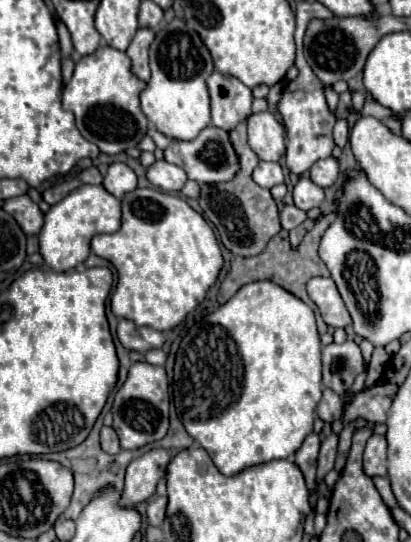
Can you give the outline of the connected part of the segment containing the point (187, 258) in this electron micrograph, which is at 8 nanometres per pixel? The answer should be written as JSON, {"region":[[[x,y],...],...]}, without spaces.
{"region":[[[134,189],[122,199],[122,227],[112,235],[96,235],[92,239],[92,253],[108,259],[118,269],[118,285],[110,299],[112,313],[134,321],[136,325],[152,327],[156,331],[174,329],[190,311],[194,311],[206,297],[208,289],[218,281],[224,265],[220,245],[206,219],[196,213],[184,199],[158,189]]]}

